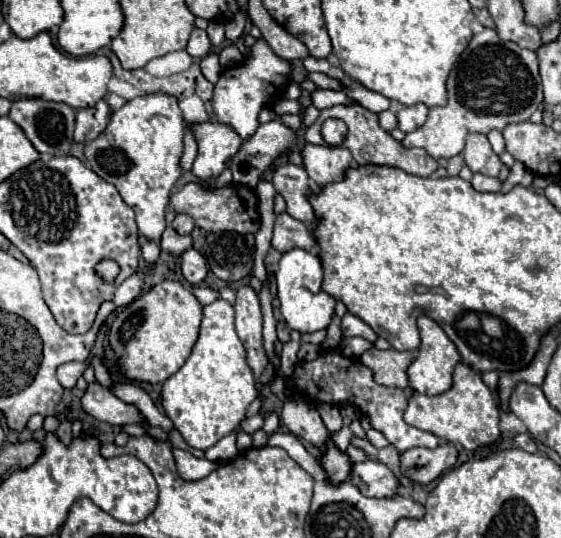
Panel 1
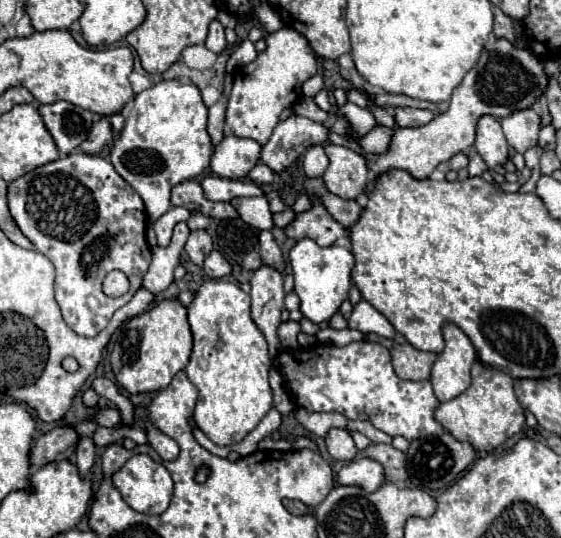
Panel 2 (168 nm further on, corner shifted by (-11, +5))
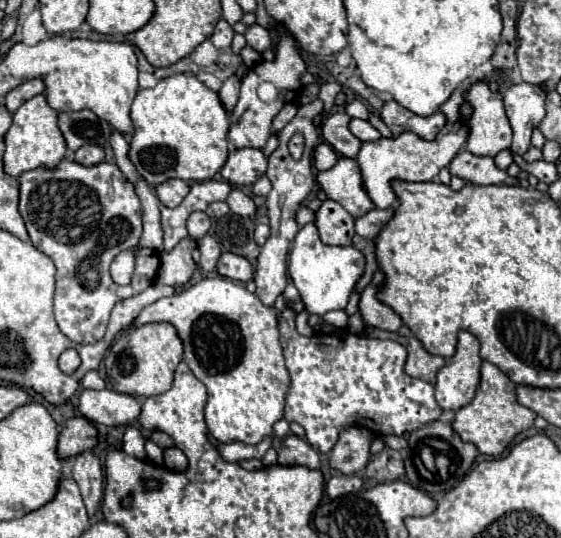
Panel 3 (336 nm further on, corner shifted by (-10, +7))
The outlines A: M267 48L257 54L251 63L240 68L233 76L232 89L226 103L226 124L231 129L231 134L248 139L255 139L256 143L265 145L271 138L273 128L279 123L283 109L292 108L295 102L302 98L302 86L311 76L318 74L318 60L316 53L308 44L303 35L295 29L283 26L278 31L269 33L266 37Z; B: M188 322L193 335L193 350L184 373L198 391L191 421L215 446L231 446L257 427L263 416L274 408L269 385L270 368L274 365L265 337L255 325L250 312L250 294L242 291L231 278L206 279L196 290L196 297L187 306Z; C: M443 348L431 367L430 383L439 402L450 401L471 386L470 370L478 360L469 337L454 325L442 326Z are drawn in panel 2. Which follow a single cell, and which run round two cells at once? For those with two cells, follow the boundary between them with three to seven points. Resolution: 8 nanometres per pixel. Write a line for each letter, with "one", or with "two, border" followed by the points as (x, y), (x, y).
A: one
B: one
C: one

